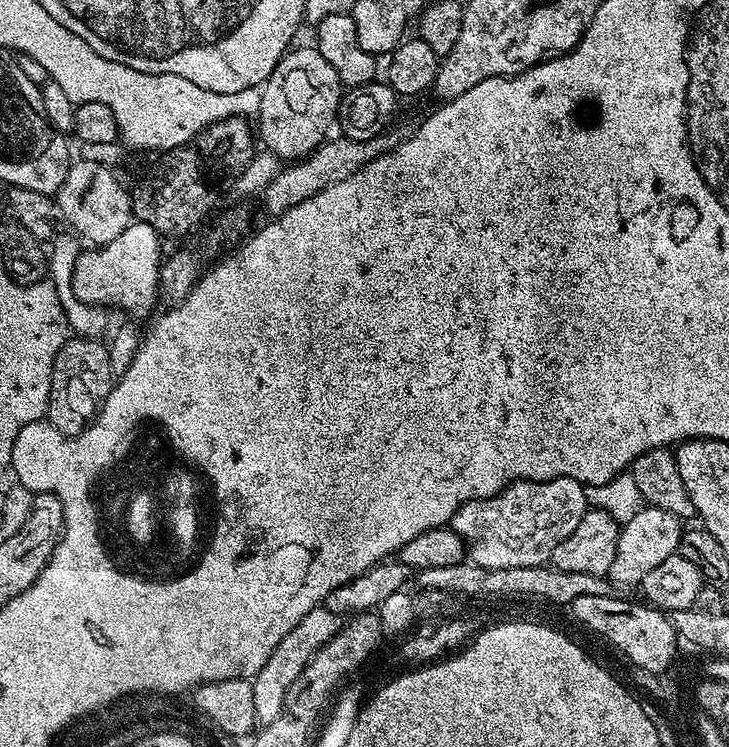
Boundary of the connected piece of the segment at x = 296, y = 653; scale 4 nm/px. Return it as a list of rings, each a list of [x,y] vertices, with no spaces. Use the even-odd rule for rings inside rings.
[[[321,606],[310,610],[310,614],[306,614],[306,618],[302,618],[302,622],[298,622],[298,626],[294,626],[294,630],[290,630],[290,634],[282,638],[282,642],[278,642],[274,654],[266,658],[266,666],[262,666],[262,670],[258,670],[258,674],[252,680],[255,710],[261,725],[274,722],[274,718],[282,714],[282,702],[290,686],[294,686],[296,679],[303,674],[304,667],[311,660],[315,660],[316,655],[340,633],[341,627],[341,617],[331,613],[325,606]]]

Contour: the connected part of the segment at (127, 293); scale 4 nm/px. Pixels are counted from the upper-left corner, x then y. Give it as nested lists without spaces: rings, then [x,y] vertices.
[[[133,222],[109,244],[89,247],[89,252],[81,251],[72,265],[72,293],[89,306],[113,304],[128,312],[150,307],[158,297],[160,286],[160,243],[161,237],[151,226]]]

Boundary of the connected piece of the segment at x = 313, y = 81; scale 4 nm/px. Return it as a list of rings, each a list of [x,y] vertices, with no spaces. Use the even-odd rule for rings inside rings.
[[[315,46],[296,48],[284,53],[260,88],[258,140],[277,156],[280,162],[295,162],[323,144],[338,120],[342,85],[334,66],[322,58]]]

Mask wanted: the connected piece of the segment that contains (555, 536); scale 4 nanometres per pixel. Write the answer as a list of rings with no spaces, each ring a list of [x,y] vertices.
[[[574,478],[518,480],[497,496],[471,500],[452,515],[450,527],[470,545],[471,563],[486,568],[547,565],[552,552],[589,512],[585,485]]]

